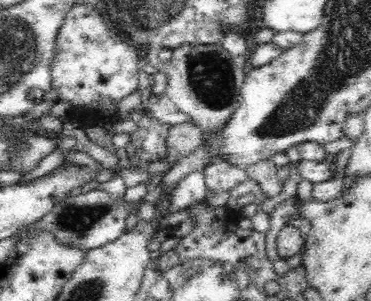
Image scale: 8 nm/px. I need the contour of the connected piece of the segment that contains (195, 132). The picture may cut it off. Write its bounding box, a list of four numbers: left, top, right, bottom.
[165,121,203,165]

